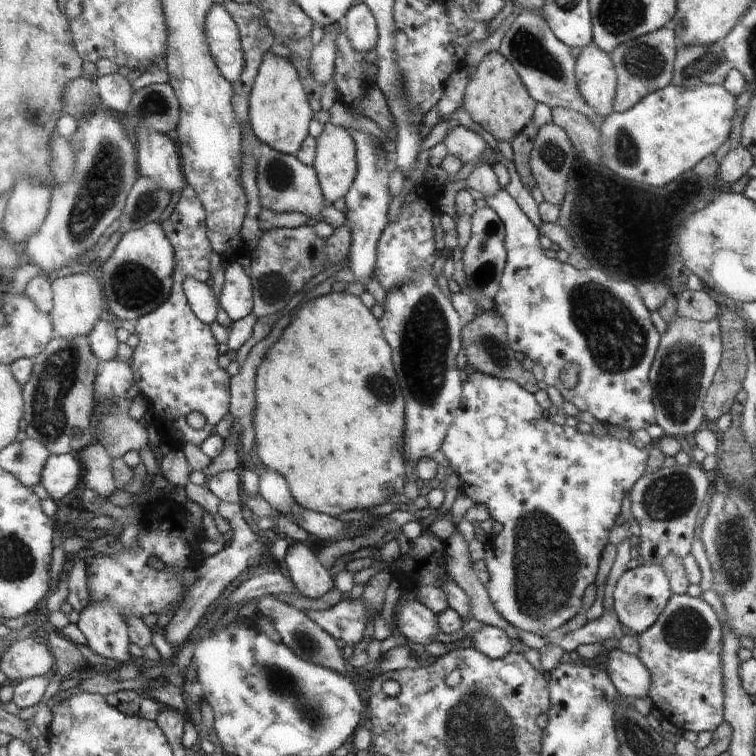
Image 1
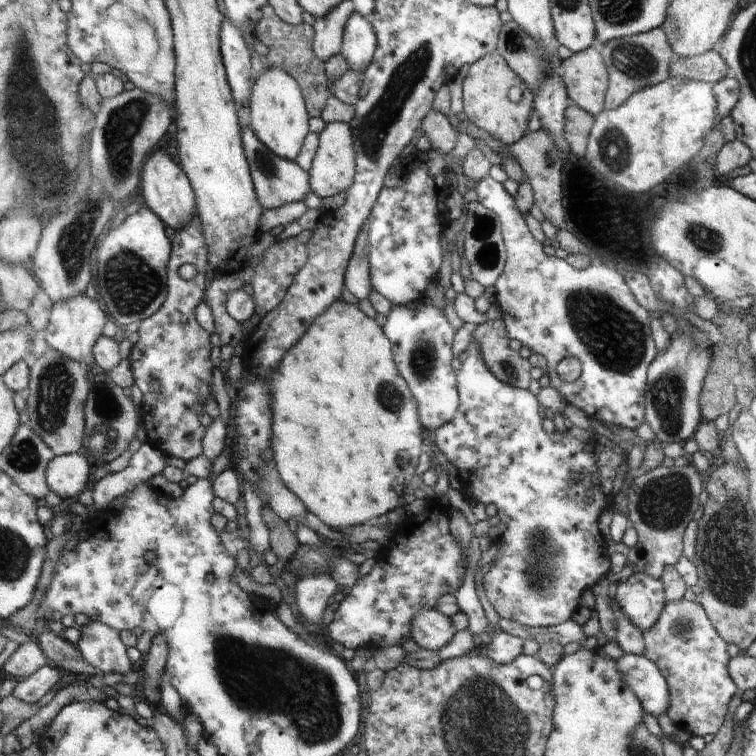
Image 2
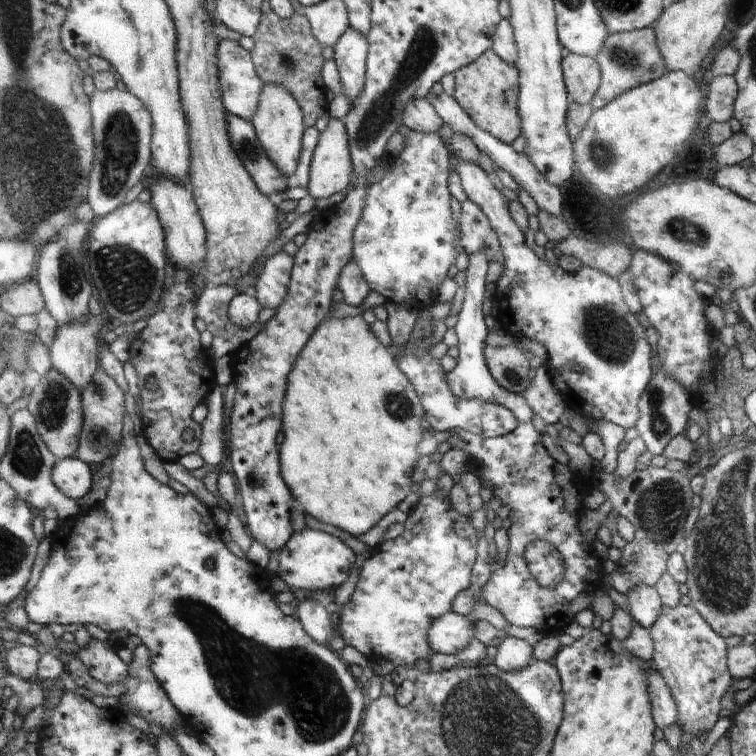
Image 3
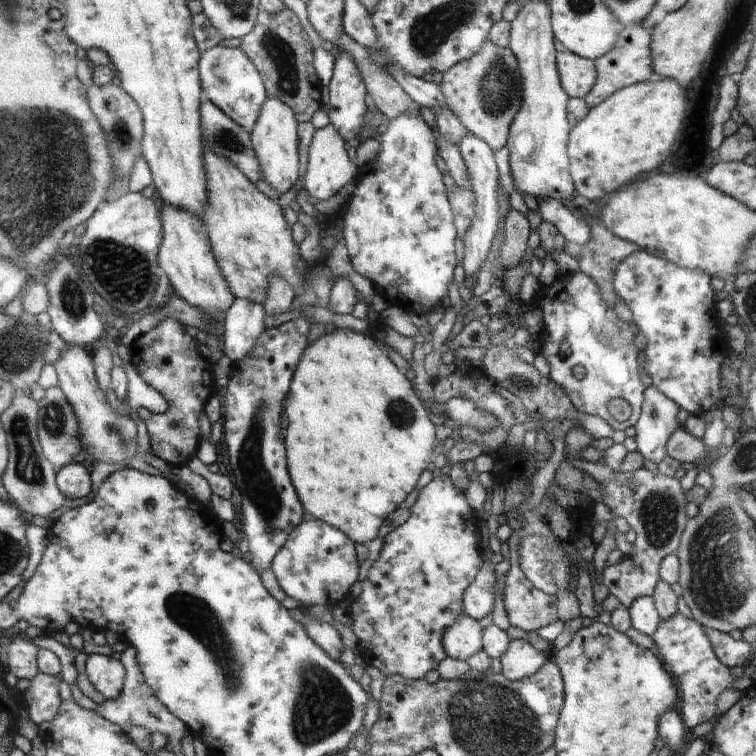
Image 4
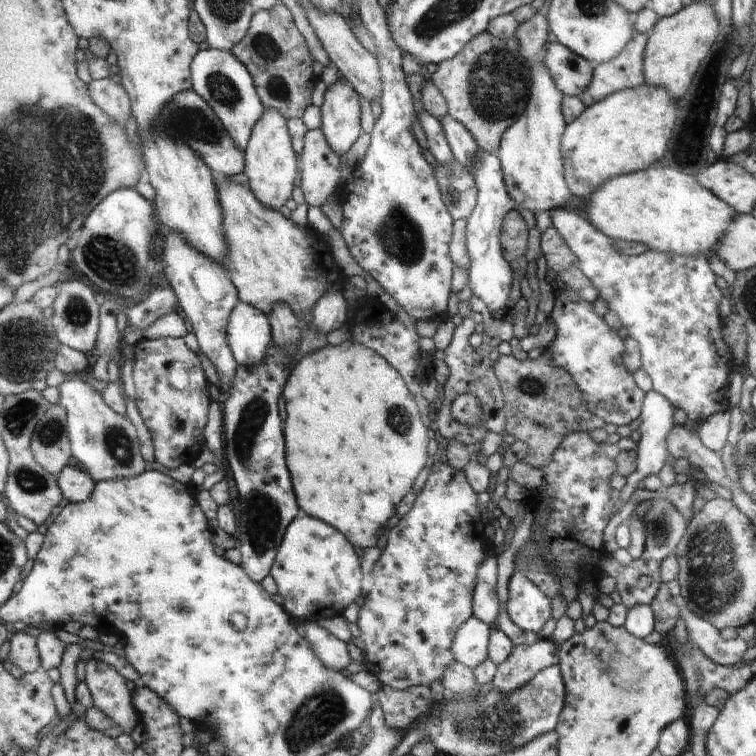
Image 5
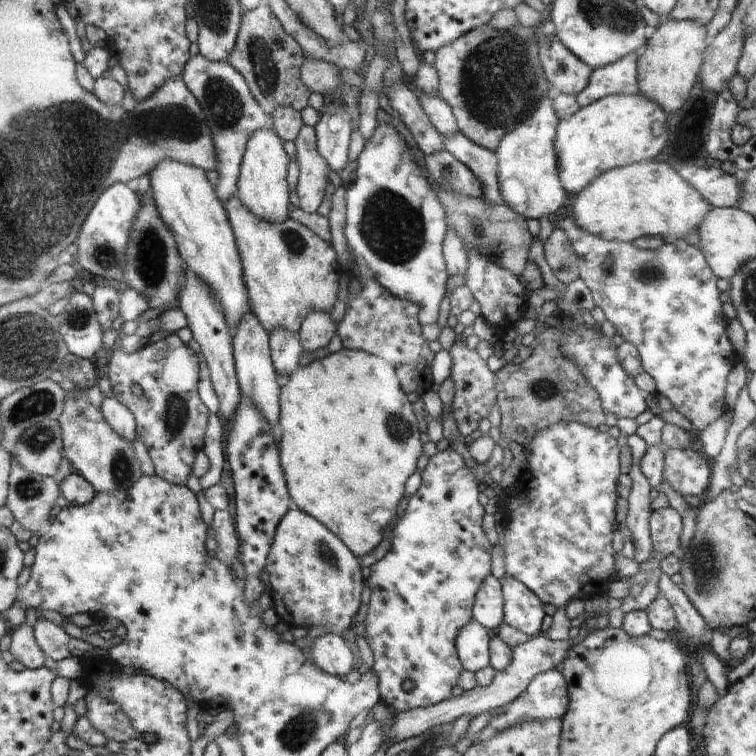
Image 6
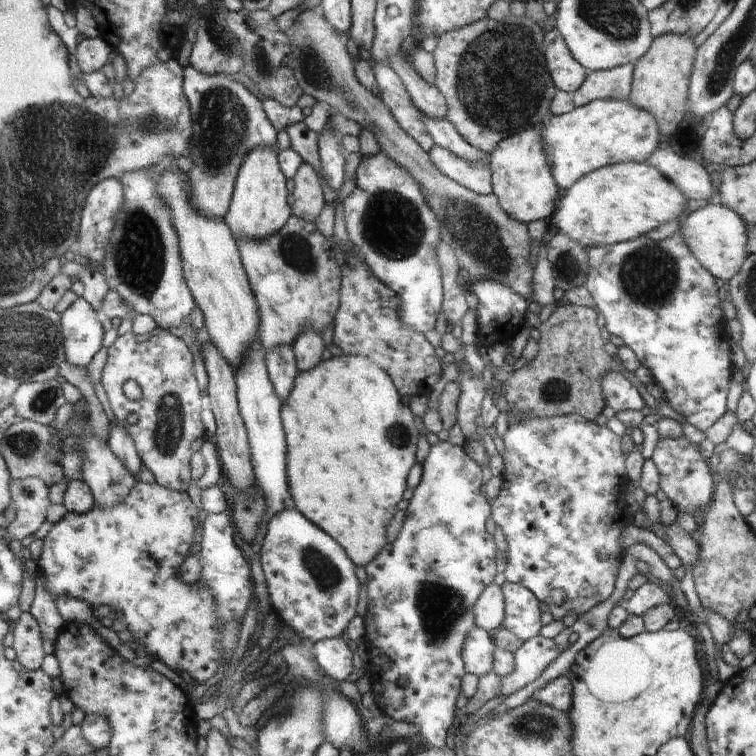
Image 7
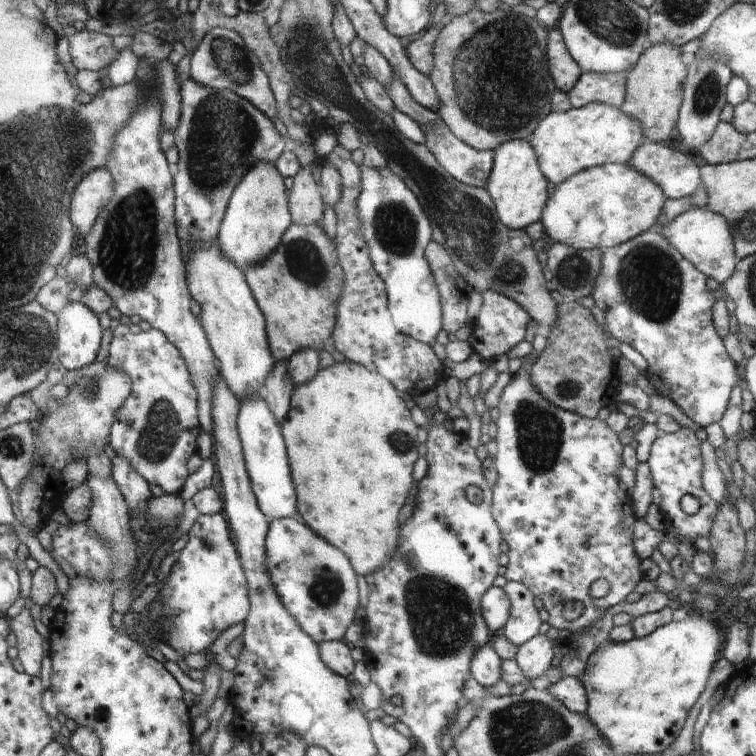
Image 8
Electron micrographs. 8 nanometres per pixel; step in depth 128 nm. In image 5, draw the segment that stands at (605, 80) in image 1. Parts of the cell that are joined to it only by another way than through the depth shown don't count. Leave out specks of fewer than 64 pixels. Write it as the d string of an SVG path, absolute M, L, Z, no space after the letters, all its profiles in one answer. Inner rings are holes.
M562 43L548 44L545 65L564 96L579 97L592 84L595 65Z

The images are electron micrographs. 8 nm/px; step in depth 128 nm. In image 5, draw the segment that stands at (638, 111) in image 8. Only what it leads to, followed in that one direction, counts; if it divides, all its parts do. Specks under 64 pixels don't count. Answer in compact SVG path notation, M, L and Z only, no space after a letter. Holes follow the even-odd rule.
M710 1L691 2L676 14L661 18L653 26L645 46L644 84L668 89L674 98L682 97L693 84L701 62L716 44L716 34L718 18Z

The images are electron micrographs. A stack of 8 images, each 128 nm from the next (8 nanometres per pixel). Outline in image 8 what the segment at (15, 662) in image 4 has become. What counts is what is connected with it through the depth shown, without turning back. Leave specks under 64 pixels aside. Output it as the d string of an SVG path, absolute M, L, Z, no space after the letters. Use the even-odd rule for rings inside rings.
M29 604L18 616L12 618L11 629L18 638L16 645L19 649L18 657L26 672L32 676L40 676L42 660L46 658L46 650L44 650L46 640L36 628L36 620L32 616Z

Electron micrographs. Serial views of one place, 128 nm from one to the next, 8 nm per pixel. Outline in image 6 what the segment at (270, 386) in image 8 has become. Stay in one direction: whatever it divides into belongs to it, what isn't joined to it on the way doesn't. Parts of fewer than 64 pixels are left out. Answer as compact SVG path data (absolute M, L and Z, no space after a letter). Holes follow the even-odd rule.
M278 329L270 335L273 366L277 374L291 377L296 373L304 347L301 345L299 331Z

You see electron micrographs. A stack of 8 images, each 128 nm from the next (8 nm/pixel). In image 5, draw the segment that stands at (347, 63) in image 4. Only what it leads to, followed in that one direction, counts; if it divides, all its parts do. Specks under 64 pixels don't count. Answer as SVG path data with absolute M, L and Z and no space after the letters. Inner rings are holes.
M336 81L327 88L321 106L322 129L330 148L341 156L362 134L360 100L350 84Z

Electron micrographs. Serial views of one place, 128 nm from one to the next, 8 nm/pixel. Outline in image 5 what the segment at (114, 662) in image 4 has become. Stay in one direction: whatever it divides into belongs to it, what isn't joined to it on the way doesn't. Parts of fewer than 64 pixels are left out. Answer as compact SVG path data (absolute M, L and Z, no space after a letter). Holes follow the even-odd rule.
M103 660L86 662L86 681L95 698L96 707L115 720L127 734L132 734L139 718L133 703L133 688L120 671Z

